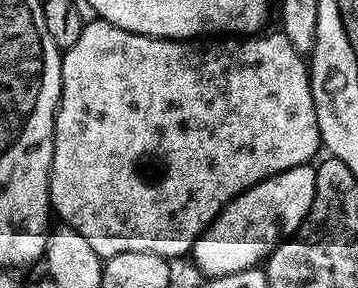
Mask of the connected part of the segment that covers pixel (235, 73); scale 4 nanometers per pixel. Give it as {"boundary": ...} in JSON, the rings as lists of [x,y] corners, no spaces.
{"boundary":[[[97,20],[85,22],[82,36],[78,36],[74,48],[63,51],[48,201],[55,217],[57,214],[63,225],[74,228],[78,236],[85,238],[101,260],[122,256],[122,252],[150,252],[169,260],[180,258],[183,254],[185,257],[214,219],[224,211],[226,204],[233,202],[243,190],[249,190],[254,184],[278,172],[309,165],[313,161],[312,157],[321,153],[322,143],[309,65],[305,57],[296,51],[294,44],[286,40],[283,32],[268,33],[259,36],[216,36],[211,40],[173,40],[126,32],[114,24]]]}

